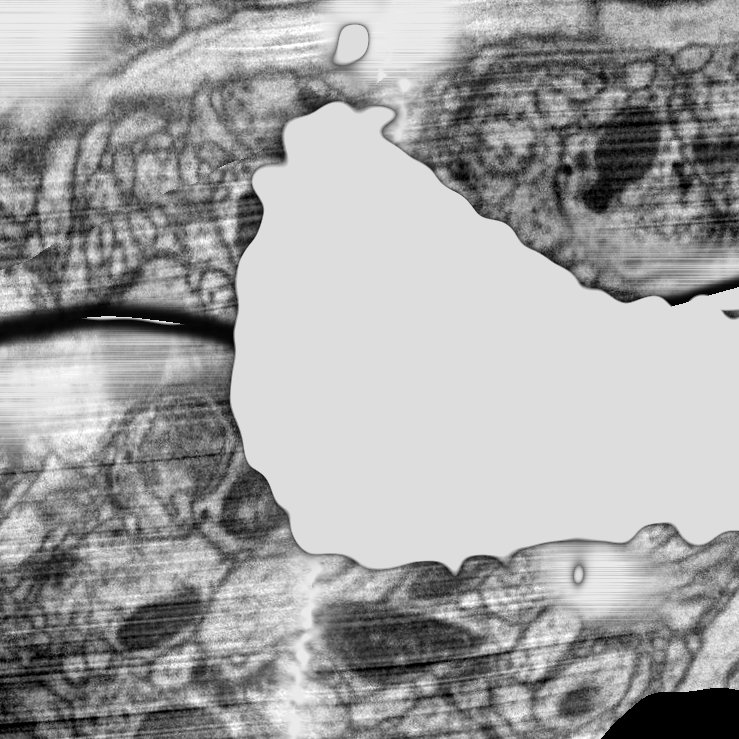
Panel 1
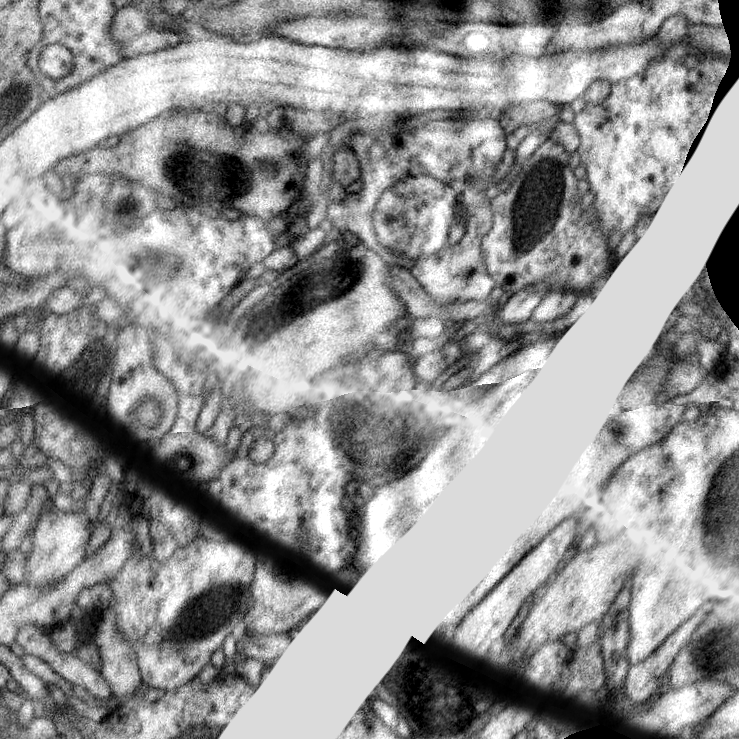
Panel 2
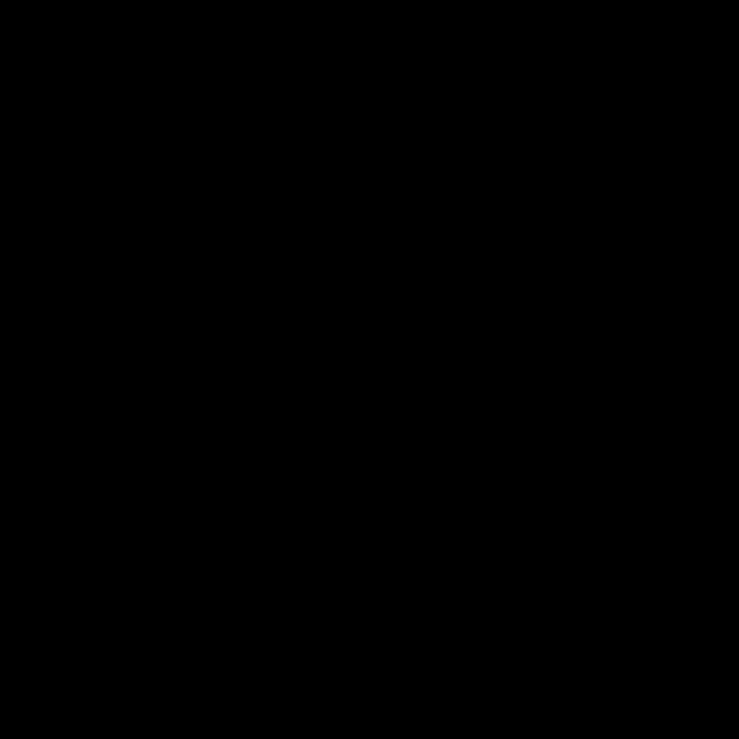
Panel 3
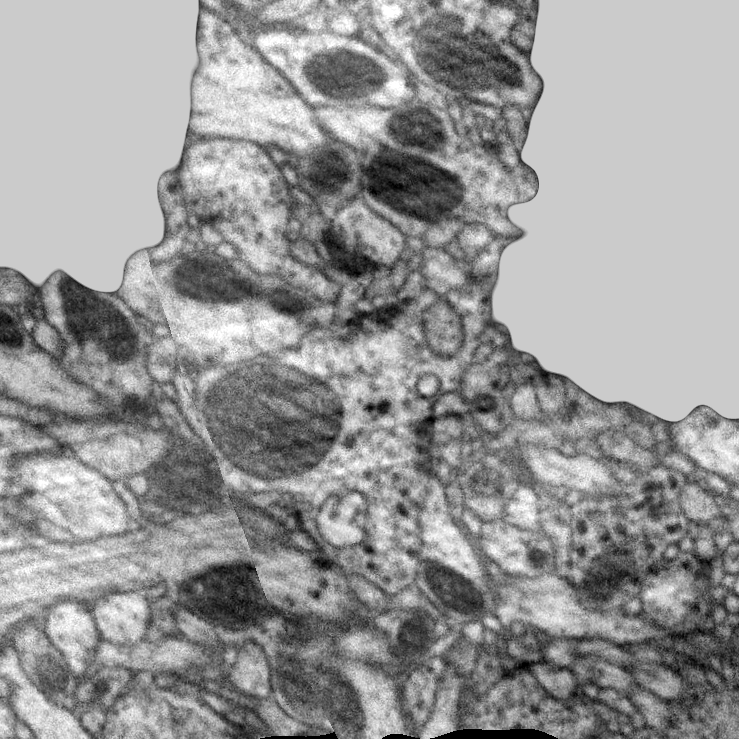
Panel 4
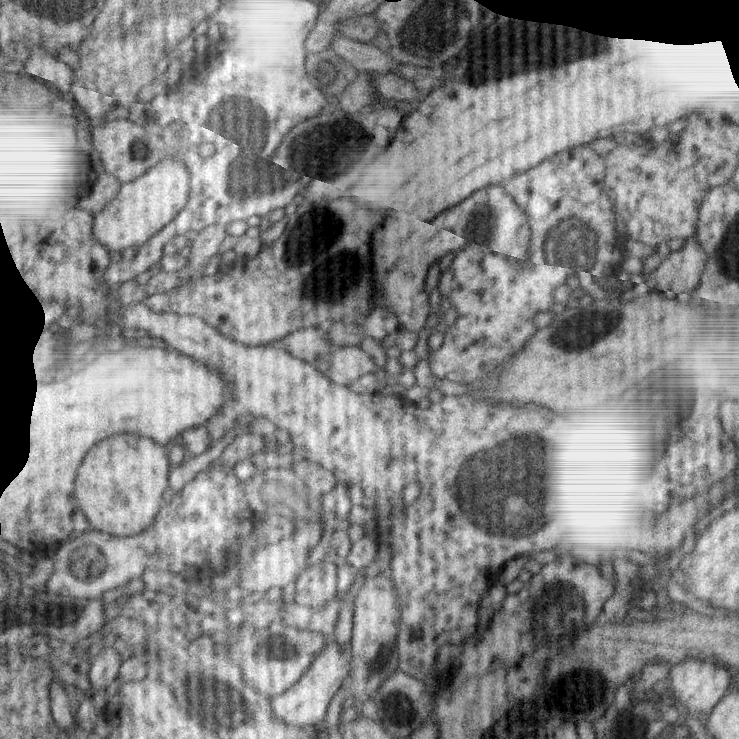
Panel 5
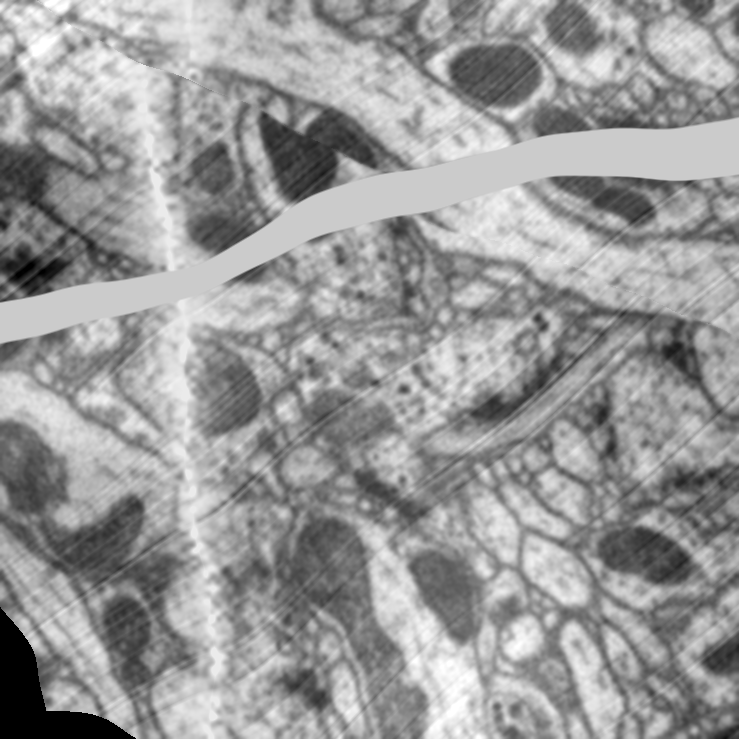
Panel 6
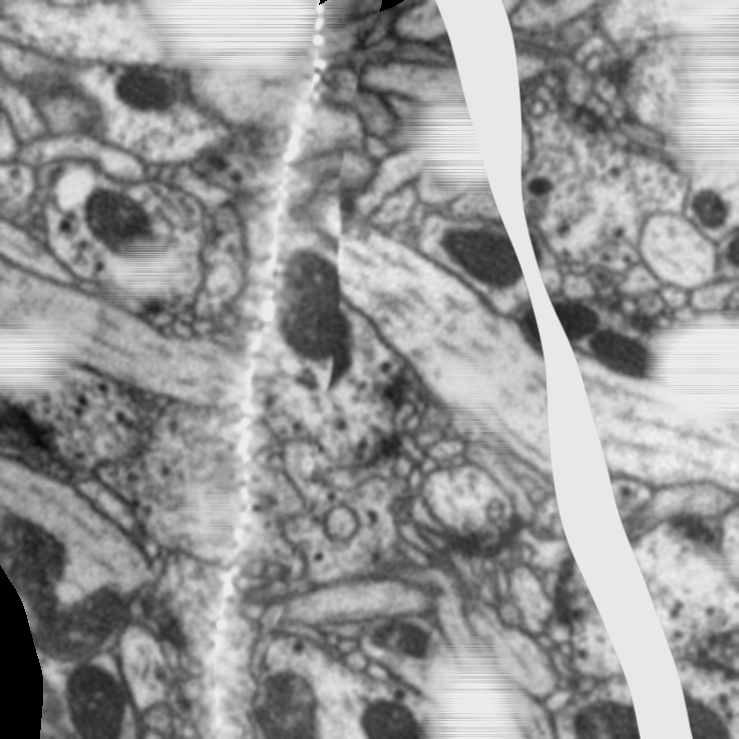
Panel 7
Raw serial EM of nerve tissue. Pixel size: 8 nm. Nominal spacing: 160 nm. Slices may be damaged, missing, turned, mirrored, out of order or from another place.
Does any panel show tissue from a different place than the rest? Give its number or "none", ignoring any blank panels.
none

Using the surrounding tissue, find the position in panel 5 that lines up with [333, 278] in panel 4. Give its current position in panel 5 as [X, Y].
[430, 357]

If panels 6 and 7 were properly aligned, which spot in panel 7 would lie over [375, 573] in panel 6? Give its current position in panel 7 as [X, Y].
[329, 724]

